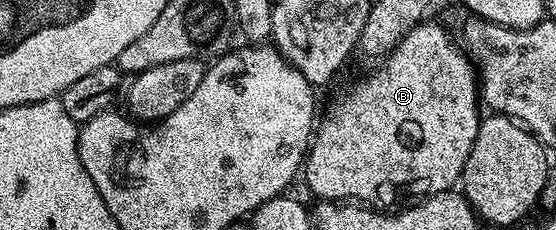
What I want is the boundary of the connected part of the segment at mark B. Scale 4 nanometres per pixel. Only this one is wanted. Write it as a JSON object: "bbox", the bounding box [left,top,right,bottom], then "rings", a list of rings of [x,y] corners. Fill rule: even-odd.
{"bbox":[302,20,482,207],"rings":[[[423,20],[404,39],[393,48],[392,52],[383,59],[384,66],[376,70],[373,78],[368,78],[365,82],[357,84],[353,90],[345,92],[341,98],[336,98],[328,106],[328,111],[324,114],[324,119],[319,119],[314,130],[314,137],[310,143],[310,149],[304,159],[302,167],[302,178],[308,181],[308,186],[320,200],[355,200],[360,204],[371,204],[373,207],[383,207],[384,189],[387,186],[408,186],[412,181],[421,182],[421,195],[441,194],[444,190],[453,189],[461,181],[464,173],[464,165],[470,156],[470,148],[474,148],[474,140],[478,136],[478,128],[482,121],[482,95],[478,85],[478,71],[469,55],[462,49],[461,43],[456,42],[448,35],[448,30],[444,26],[439,26],[436,22]]]}

